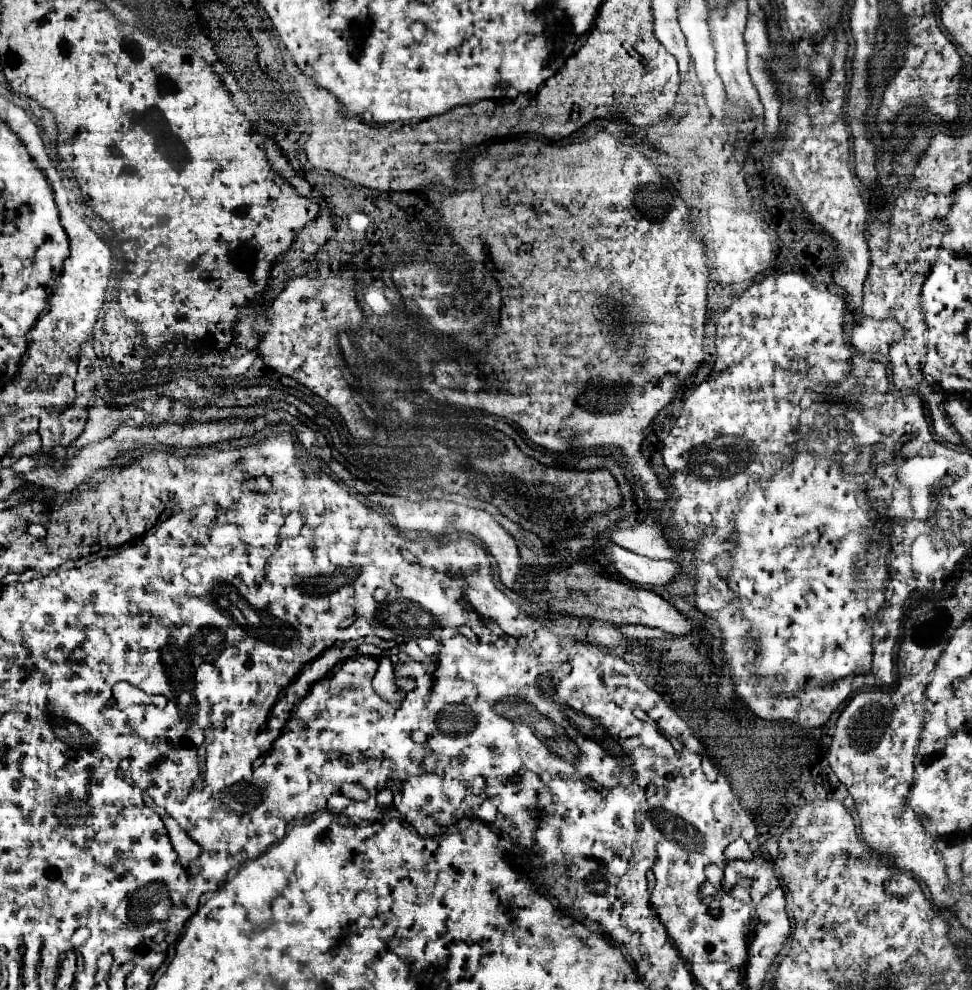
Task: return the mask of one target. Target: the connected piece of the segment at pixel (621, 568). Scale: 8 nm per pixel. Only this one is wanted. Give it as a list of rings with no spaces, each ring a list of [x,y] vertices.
[[[614,543],[606,547],[606,553],[610,555],[612,565],[622,577],[640,585],[652,585],[652,587],[668,585],[682,573],[676,561],[654,561],[644,555],[626,551]]]

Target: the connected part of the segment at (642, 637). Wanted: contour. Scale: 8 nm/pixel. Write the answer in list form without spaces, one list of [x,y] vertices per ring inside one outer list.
[[[616,625],[620,629],[620,633],[628,639],[636,639],[636,641],[650,641],[650,639],[662,639],[662,641],[668,641],[668,639],[674,639],[676,635],[670,635],[670,633],[664,633],[662,629],[656,629],[656,627],[648,627],[648,625]]]

